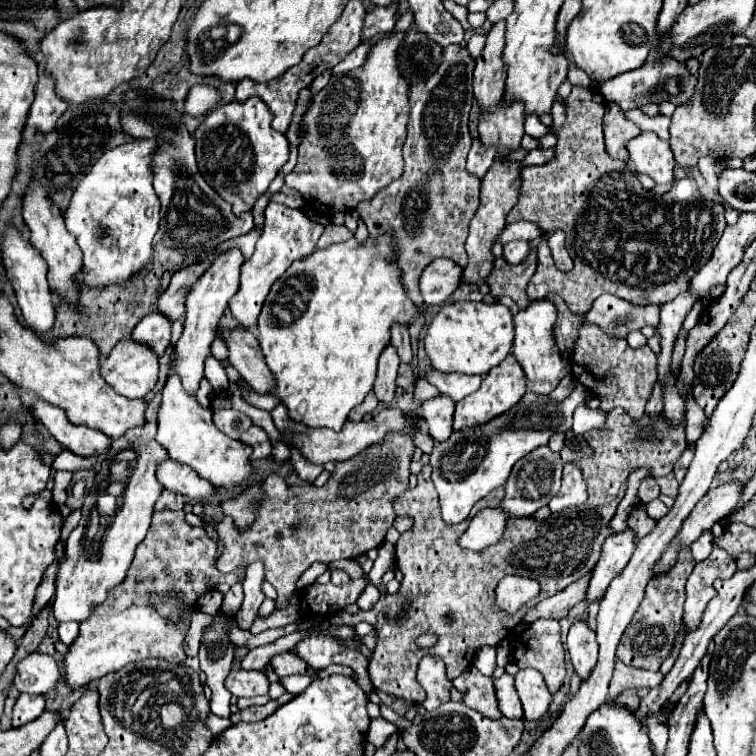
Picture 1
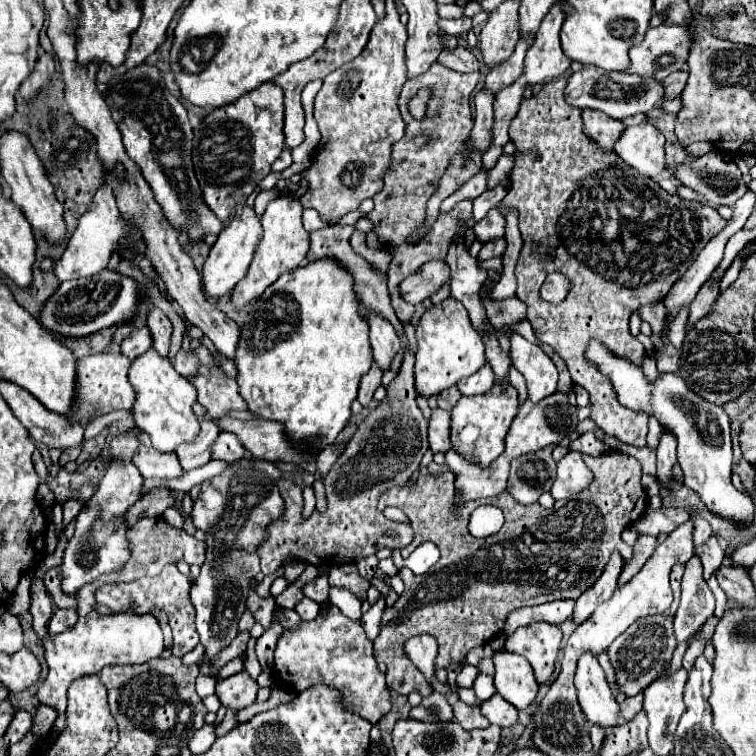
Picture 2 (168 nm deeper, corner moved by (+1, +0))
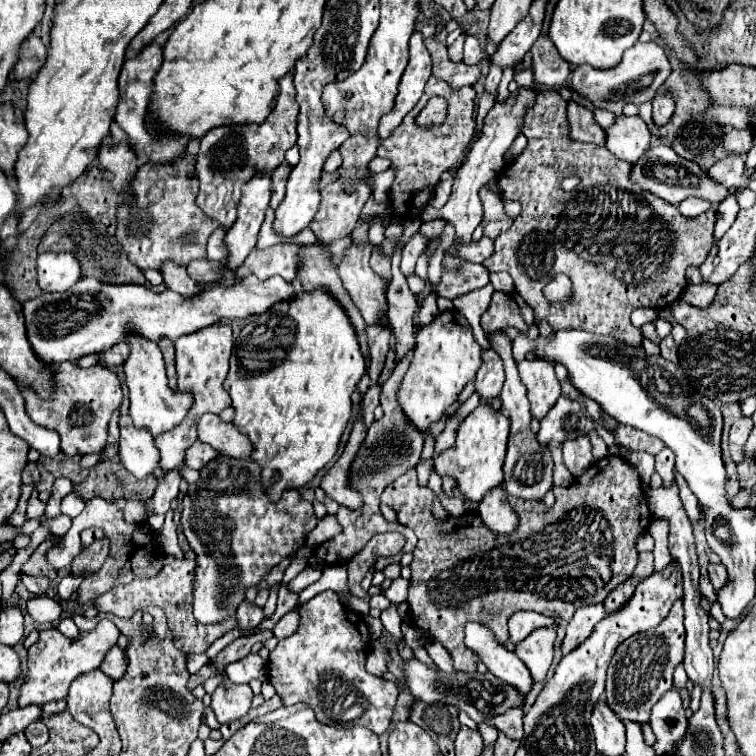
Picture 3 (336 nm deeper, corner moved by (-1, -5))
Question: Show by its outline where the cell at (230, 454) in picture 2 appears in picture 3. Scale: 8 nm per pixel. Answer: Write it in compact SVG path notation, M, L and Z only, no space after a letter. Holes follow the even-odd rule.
M194 442L186 454L184 454L184 462L188 468L194 468L194 470L200 470L206 462L210 462L212 458L216 458L218 452L214 448L210 448L208 444L204 442Z

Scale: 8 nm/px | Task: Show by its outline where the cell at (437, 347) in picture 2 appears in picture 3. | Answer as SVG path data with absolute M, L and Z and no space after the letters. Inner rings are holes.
M456 310L438 314L432 324L418 330L416 340L410 368L398 388L398 404L406 420L424 434L458 400L462 388L474 380L482 364L482 348L474 340L468 320Z

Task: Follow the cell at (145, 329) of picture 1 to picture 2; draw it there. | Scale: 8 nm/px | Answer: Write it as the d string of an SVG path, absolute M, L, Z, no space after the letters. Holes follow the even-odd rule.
M146 325L138 327L136 331L132 331L124 341L122 341L122 353L130 359L136 359L140 355L144 355L144 351L148 351L152 347L152 335L148 331Z

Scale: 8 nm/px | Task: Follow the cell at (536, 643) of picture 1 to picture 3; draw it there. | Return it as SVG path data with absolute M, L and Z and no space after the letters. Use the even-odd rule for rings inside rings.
M538 628L528 638L516 644L516 656L526 664L536 682L544 680L554 656L556 628Z

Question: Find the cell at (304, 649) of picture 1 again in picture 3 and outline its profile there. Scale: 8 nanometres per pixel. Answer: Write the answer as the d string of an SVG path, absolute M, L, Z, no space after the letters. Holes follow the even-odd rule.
M326 590L300 606L298 630L278 640L278 646L270 652L268 682L282 698L284 706L304 702L322 724L336 728L364 726L382 734L390 726L398 688L394 682L364 670L368 640L370 634L362 616L344 606L336 592Z

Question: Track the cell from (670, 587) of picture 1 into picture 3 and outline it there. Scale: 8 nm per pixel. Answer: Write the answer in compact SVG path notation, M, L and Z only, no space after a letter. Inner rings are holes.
M678 600L656 628L638 632L616 648L606 676L604 700L618 718L640 724L650 720L652 706L662 698L662 692L672 688L672 672L684 658L684 636L684 610L682 600Z

